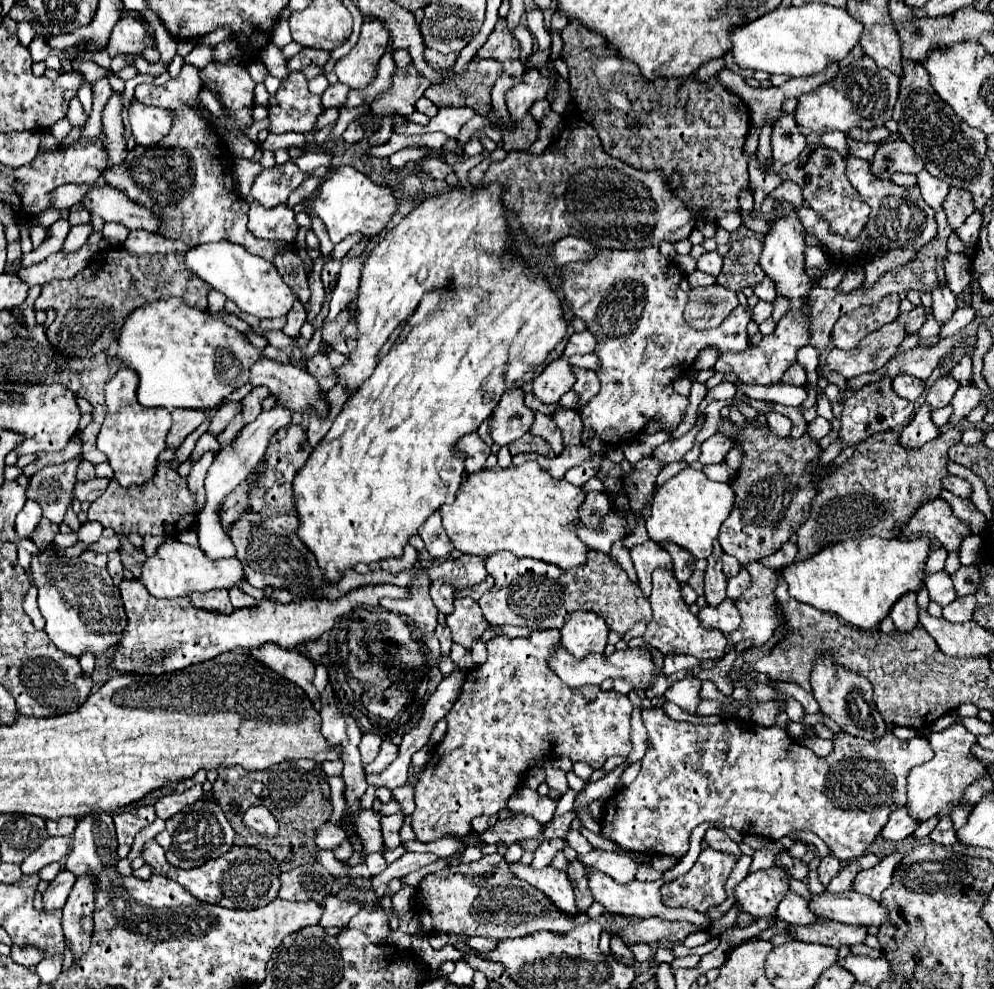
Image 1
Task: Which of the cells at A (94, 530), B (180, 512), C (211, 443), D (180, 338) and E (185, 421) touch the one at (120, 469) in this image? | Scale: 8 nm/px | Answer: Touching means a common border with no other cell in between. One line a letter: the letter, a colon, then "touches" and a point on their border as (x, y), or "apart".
A: apart
B: touches (136, 485)
C: apart
D: touches (137, 384)
E: touches (168, 430)

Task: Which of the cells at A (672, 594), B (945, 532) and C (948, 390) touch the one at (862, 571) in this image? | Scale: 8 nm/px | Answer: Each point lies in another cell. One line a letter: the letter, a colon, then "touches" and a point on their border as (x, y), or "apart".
A: apart
B: touches (915, 537)
C: apart

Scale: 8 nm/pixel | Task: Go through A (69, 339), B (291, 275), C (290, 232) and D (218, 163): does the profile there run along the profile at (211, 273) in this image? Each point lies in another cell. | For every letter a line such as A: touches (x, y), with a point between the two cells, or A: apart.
A: touches (194, 272)
B: touches (283, 280)
C: apart
D: touches (238, 244)

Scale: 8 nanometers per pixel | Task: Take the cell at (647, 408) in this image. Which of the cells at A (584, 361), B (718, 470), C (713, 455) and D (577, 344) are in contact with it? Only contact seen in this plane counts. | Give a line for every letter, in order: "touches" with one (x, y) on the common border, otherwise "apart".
A: touches (599, 361)
B: apart
C: apart
D: touches (595, 338)

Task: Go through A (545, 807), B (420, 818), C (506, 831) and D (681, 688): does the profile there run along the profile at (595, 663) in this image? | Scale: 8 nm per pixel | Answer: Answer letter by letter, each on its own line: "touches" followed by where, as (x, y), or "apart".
A: apart
B: touches (558, 676)
C: apart
D: apart

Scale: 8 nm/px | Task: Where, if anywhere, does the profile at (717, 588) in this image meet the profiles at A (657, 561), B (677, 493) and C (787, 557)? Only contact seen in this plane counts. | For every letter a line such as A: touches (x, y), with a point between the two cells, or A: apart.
A: apart
B: touches (712, 550)
C: apart

